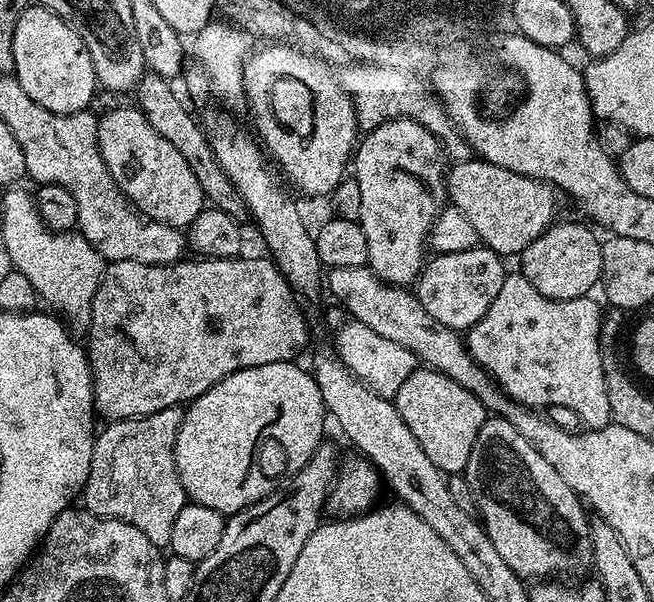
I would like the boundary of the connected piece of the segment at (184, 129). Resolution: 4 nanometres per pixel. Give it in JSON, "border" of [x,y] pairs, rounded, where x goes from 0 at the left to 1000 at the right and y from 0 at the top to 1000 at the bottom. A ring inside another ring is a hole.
{"border":[[[223,123],[205,148],[205,161],[208,159],[209,166],[206,171],[229,203],[229,209],[235,209],[235,216],[242,216],[242,223],[248,223],[248,229],[254,229],[254,236],[260,236],[266,249],[272,249],[272,256],[284,262],[284,276],[297,282],[297,296],[303,296],[303,309],[309,309],[313,334],[323,344],[352,355],[352,362],[372,367],[379,359],[379,344],[373,341],[373,331],[367,327],[364,316],[327,262],[327,249],[324,238],[318,233],[313,208],[307,203],[304,206],[294,194],[292,183],[269,161],[269,153],[263,145],[265,141],[249,126]]]}

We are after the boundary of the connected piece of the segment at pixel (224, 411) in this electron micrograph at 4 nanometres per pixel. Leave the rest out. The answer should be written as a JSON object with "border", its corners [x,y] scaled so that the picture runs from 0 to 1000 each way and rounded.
{"border":[[[433,598],[364,615],[321,641],[315,654],[280,679],[281,693],[266,734],[266,767],[281,822],[292,836],[321,841],[321,847],[344,854],[367,850],[407,827],[457,777],[468,774],[483,743],[497,729],[498,679],[486,635],[469,610],[457,611],[456,606]]]}

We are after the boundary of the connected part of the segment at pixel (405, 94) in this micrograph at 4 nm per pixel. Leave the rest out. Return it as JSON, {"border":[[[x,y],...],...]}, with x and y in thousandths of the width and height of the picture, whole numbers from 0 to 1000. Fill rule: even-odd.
{"border":[[[543,105],[528,111],[517,131],[526,141],[538,171],[544,174],[544,204],[552,214],[567,216],[593,199],[622,196],[639,203],[639,209],[651,209],[657,223],[673,233],[673,244],[687,267],[702,269],[723,264],[722,244],[706,229],[706,223],[694,209],[688,189],[682,189],[679,173],[659,145],[654,146],[647,131],[631,130],[622,120],[609,115],[583,113],[578,108]]]}

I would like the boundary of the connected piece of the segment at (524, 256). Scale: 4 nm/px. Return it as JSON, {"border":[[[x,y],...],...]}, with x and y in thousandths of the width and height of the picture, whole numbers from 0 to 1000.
{"border":[[[875,365],[856,370],[846,369],[827,392],[817,395],[817,402],[810,402],[810,409],[794,420],[794,450],[810,468],[810,475],[817,475],[817,482],[835,495],[870,498],[898,492],[910,472],[913,477],[919,470],[924,457],[919,394],[911,394],[898,370],[879,372]]]}

